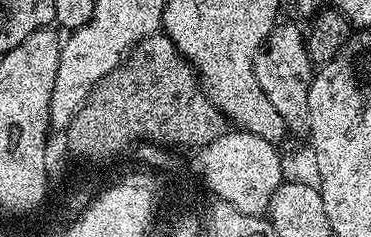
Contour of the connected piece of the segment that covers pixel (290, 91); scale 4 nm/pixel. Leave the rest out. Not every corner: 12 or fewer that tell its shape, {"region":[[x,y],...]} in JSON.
{"region":[[277,22],[254,77],[289,128],[307,124],[314,64],[305,32]]}

